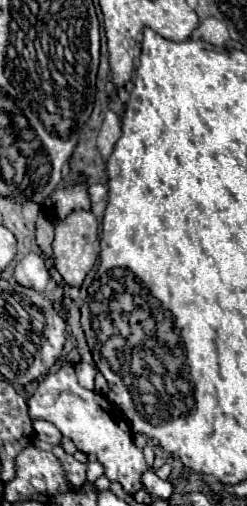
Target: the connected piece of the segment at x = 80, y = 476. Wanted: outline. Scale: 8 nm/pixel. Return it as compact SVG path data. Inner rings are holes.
M54 444L54 446L52 446L52 452L54 452L54 454L58 456L58 460L62 462L62 468L64 468L64 472L66 472L66 476L70 484L72 484L72 488L84 486L87 482L87 464L78 462L78 460L76 460L72 454L68 454L60 444Z

